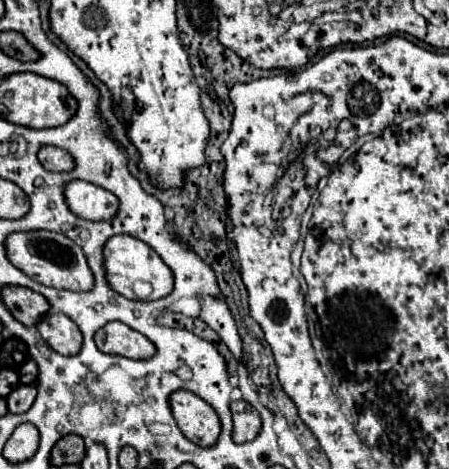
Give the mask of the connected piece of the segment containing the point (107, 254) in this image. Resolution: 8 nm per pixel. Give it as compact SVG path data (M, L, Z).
M113 235L111 239L107 239L107 243L103 247L103 267L105 267L105 279L107 279L109 287L127 299L135 299L135 293L131 289L135 281L149 281L153 285L151 301L161 299L173 291L171 269L159 259L159 255L149 245L145 245L143 241L139 241L131 235Z

